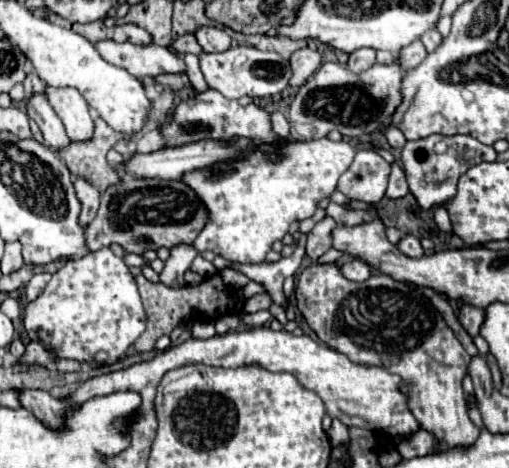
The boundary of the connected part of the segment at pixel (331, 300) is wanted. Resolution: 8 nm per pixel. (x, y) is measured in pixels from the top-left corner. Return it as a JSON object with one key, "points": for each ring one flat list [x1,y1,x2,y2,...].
{"points":[[313,262,301,272,295,296,299,312,327,346,351,356,351,360,379,364,415,384,411,388,411,412,427,432,435,434,447,448,475,444,481,428,469,420,461,386,471,356,413,284,397,282,385,274,375,274,357,284,347,280,337,264]]}

